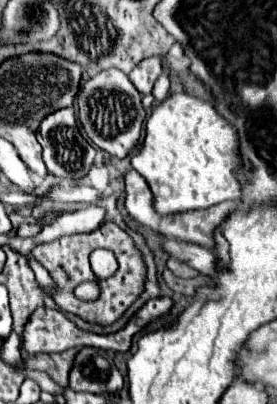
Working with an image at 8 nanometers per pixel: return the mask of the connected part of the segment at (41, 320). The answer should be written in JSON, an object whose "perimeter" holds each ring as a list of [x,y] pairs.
{"perimeter":[[[160,296],[160,298],[152,298],[148,300],[132,318],[130,322],[114,332],[114,334],[90,334],[86,330],[80,330],[62,310],[54,310],[54,308],[36,308],[32,312],[32,316],[28,318],[28,324],[24,326],[24,334],[22,334],[22,342],[20,346],[30,352],[32,356],[36,352],[64,352],[68,348],[80,348],[80,346],[96,346],[96,348],[102,348],[102,350],[116,350],[116,352],[128,352],[130,348],[130,342],[132,342],[132,336],[136,332],[140,332],[150,320],[166,314],[172,306],[172,298],[166,298],[166,296]]]}

